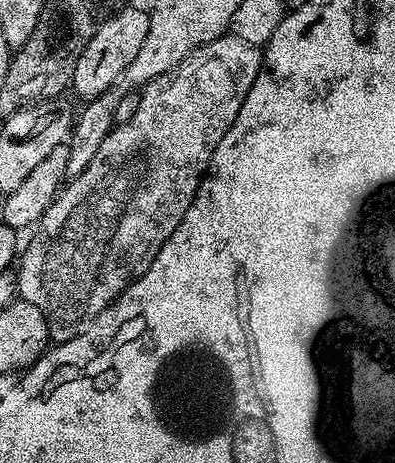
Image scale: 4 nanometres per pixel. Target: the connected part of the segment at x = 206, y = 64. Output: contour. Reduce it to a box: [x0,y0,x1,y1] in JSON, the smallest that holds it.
[17,33,263,343]

